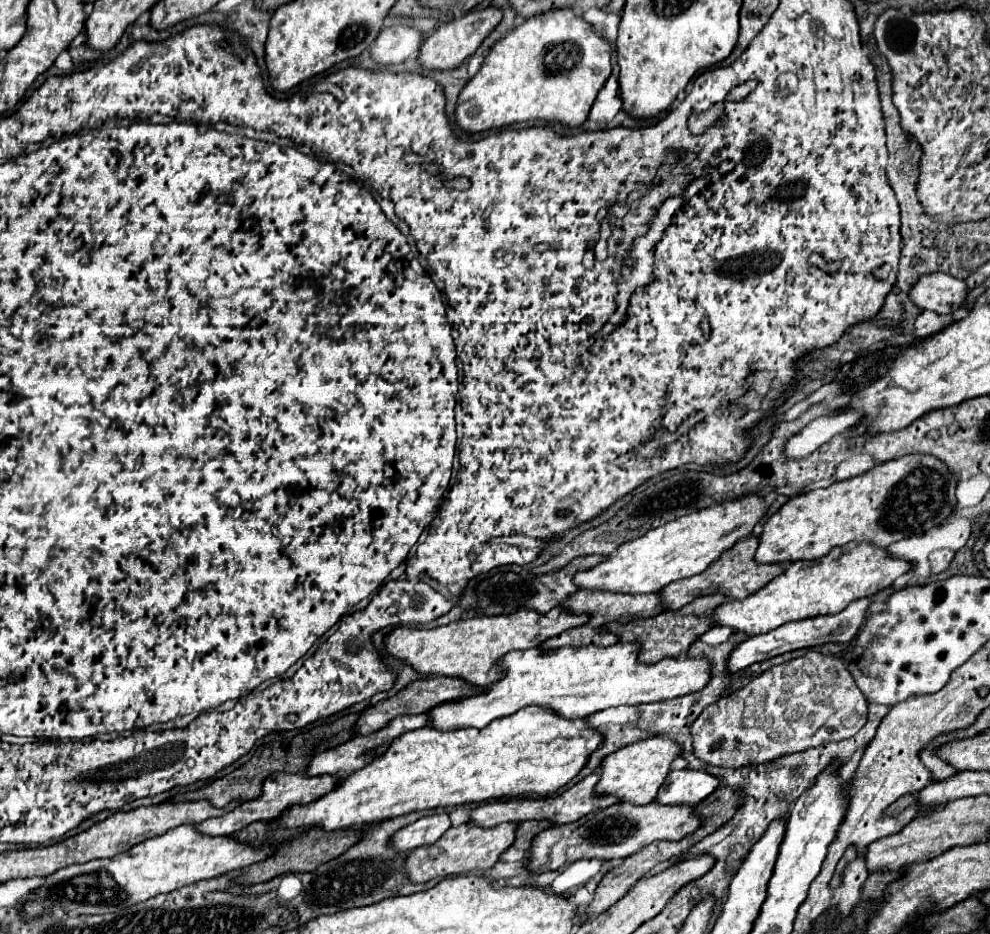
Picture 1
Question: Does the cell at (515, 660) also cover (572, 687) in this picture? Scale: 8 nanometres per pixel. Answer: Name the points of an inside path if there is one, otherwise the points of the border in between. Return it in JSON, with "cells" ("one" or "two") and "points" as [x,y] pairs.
{"cells":"one","points":[[556,684]]}

